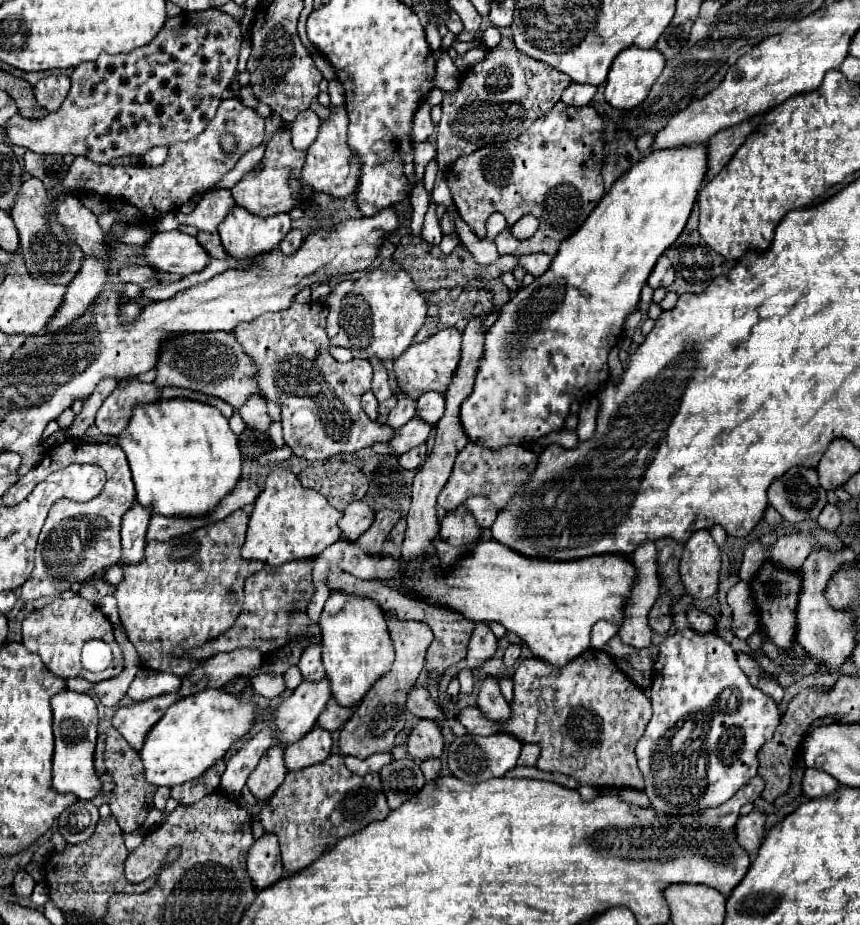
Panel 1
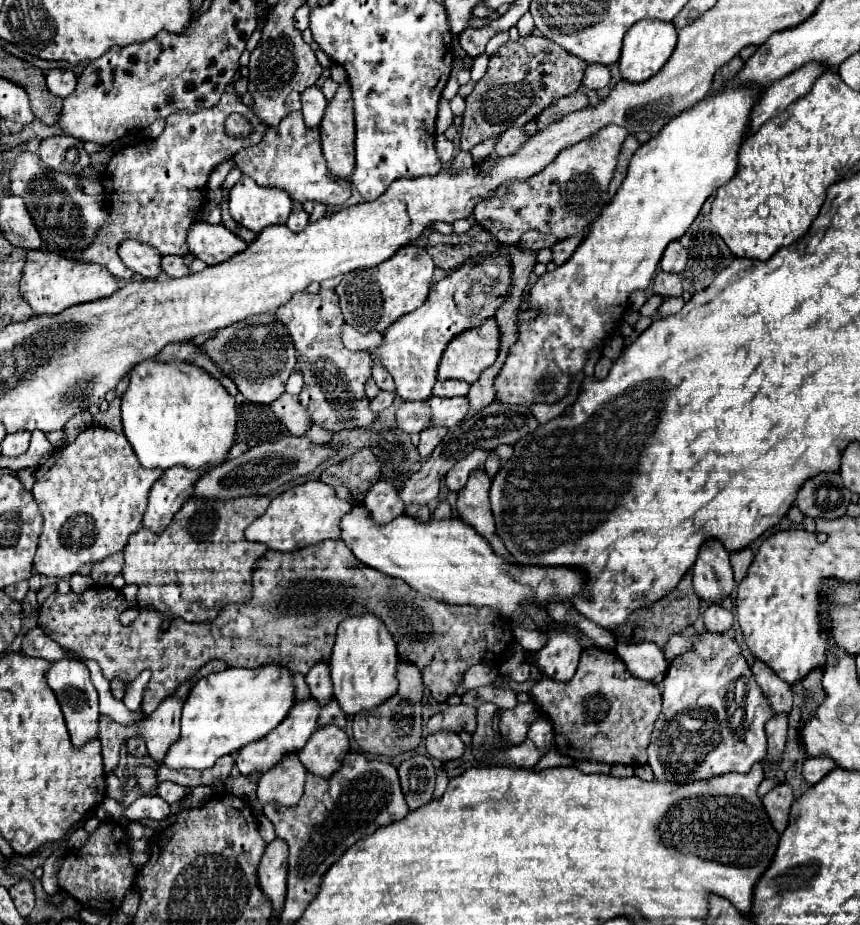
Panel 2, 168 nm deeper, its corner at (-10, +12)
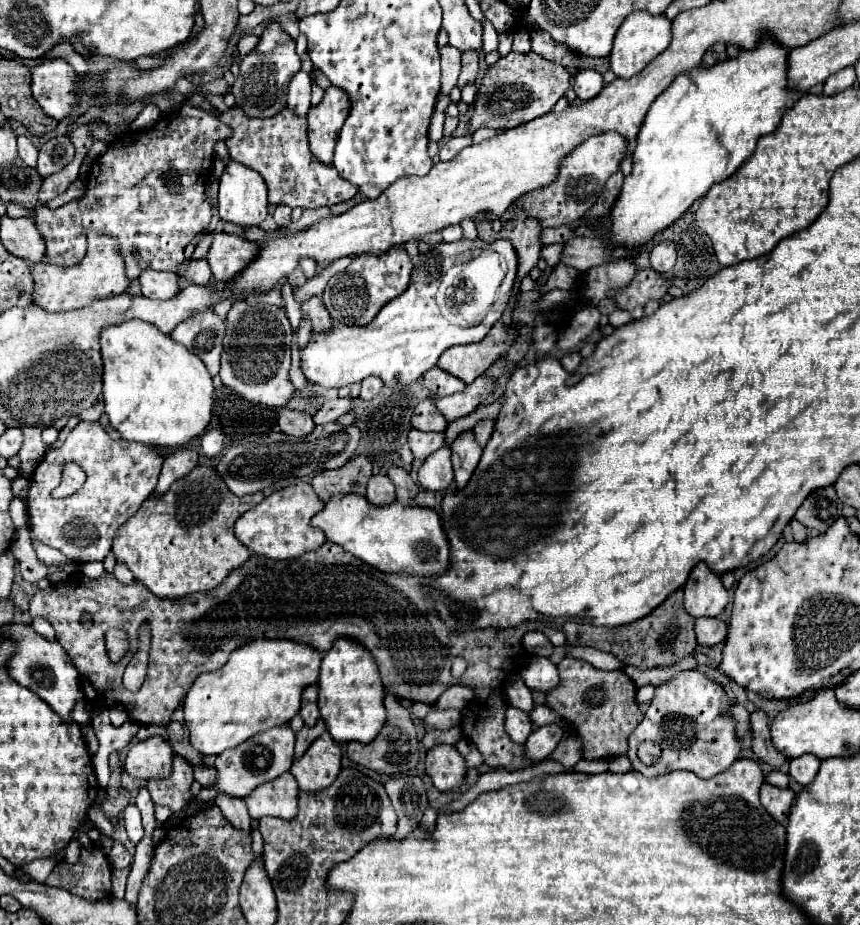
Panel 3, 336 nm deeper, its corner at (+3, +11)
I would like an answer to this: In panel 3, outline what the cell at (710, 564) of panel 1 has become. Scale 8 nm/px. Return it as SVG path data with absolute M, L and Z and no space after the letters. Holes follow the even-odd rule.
M697 564L685 584L685 610L693 618L713 618L727 606L729 594L721 578L713 574L707 564Z

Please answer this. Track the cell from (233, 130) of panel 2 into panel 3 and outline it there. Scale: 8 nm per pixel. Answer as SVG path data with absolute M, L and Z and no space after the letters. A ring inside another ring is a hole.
M191 94L187 102L201 106L201 110L213 112L221 122L225 122L231 128L231 136L225 140L229 156L235 162L241 162L263 176L269 188L269 204L287 204L291 208L313 210L351 200L359 192L359 188L341 178L331 164L321 164L311 154L307 142L307 122L293 110L283 108L279 114L271 118L251 118L237 104L227 108L225 112L219 112L205 94Z

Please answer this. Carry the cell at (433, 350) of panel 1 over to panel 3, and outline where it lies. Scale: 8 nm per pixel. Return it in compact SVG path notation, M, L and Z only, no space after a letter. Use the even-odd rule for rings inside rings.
M511 318L509 324L497 322L483 342L475 346L453 346L445 350L439 358L439 366L451 374L455 374L465 384L471 384L477 376L481 376L491 364L501 360L509 346L517 340L521 322Z

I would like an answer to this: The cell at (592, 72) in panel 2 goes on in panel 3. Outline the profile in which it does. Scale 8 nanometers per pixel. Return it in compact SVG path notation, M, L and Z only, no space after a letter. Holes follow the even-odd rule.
M587 68L575 74L575 94L579 100L587 102L595 98L601 90L603 90L603 76L597 70Z

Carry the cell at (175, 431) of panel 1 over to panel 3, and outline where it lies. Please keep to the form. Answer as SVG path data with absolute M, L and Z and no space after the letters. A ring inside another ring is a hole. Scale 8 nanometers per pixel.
M127 320L105 326L99 334L99 342L103 358L105 414L123 438L153 446L177 448L205 432L213 408L213 380L199 356L143 320Z

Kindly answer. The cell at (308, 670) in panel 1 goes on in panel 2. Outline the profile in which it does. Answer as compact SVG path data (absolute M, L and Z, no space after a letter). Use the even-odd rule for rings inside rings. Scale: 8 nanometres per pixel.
M318 661L306 675L306 683L310 687L312 697L316 697L322 705L332 699L332 681L330 681L330 665L326 661Z

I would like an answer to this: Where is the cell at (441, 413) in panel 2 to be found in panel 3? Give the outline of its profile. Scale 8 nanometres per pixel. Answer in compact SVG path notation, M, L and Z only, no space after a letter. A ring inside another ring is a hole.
M479 376L475 382L471 382L463 392L445 396L445 398L437 398L435 404L439 406L441 414L453 422L457 418L463 418L471 412L477 410L477 406L481 406L497 388L497 382L493 378L487 376Z

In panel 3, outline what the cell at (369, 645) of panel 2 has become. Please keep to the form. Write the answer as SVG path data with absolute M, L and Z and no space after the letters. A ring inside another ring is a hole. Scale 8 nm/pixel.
M339 638L333 648L323 656L319 676L319 710L331 738L337 744L371 742L371 738L375 738L387 722L383 698L385 690L371 652L355 640Z

